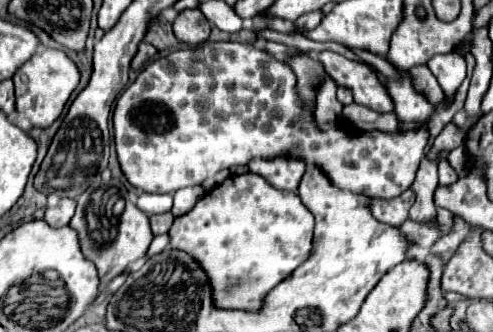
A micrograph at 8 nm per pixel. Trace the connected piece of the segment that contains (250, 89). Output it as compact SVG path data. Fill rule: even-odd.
M203 42L199 46L191 46L191 48L183 48L177 52L169 52L167 56L161 56L157 60L153 60L151 64L147 64L147 68L137 76L137 80L119 96L117 106L115 106L115 114L113 114L113 124L115 124L115 146L119 146L119 164L121 170L125 174L125 178L141 192L147 192L149 186L157 188L153 192L177 192L179 188L187 188L187 186L197 186L203 180L211 178L213 174L217 174L223 168L231 168L231 166L245 166L249 164L253 158L295 158L301 160L305 164L315 164L331 182L333 186L341 188L341 190L349 190L353 194L359 196L367 196L371 200L383 198L383 200L391 200L401 196L415 180L415 172L419 168L419 162L425 154L425 146L427 146L427 138L429 132L427 130L399 130L399 132L381 132L381 130L353 130L351 124L347 124L345 120L337 120L333 124L329 124L327 128L321 128L319 122L315 120L315 114L305 106L305 100L297 94L295 90L297 78L291 70L291 66L285 62L285 58L275 58L265 50L257 50L253 44L239 44L239 42Z

